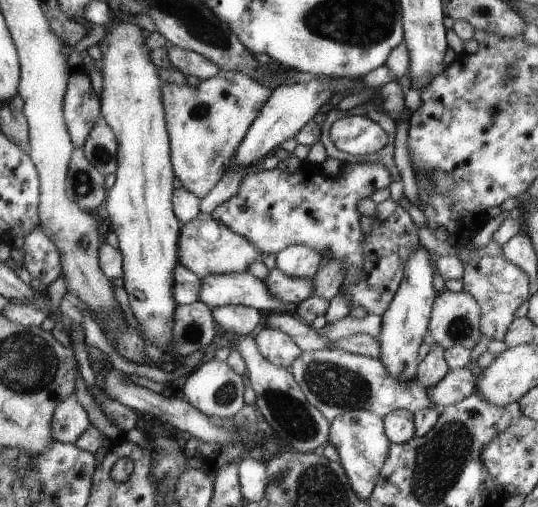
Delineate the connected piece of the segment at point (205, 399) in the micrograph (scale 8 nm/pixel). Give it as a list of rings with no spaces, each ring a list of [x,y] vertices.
[[[211,359],[201,363],[189,375],[183,384],[185,398],[197,409],[208,417],[228,419],[240,413],[243,408],[243,392],[247,384],[246,377],[236,373],[226,361]]]

